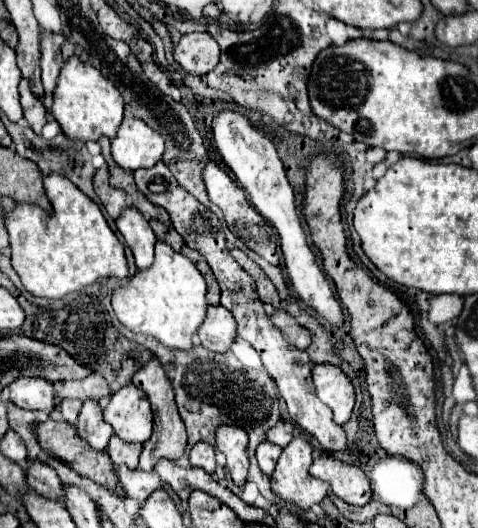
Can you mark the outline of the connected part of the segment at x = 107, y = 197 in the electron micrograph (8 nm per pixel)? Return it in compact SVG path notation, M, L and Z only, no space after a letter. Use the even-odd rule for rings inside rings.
M102 166L100 170L96 170L94 174L94 190L100 198L100 202L104 204L106 212L110 214L110 218L118 218L126 208L128 208L128 202L126 202L126 194L122 190L114 190L110 184L108 184L108 166Z

